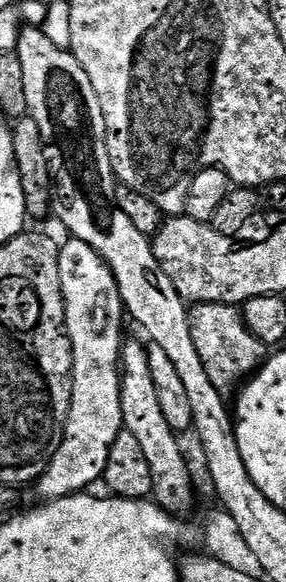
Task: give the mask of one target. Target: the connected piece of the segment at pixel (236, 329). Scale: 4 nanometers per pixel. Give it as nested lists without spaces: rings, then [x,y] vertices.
[[[197,303],[188,310],[187,316],[189,333],[193,333],[193,345],[201,356],[201,365],[205,365],[205,373],[209,373],[209,381],[213,381],[213,385],[217,385],[219,391],[234,392],[267,362],[268,344],[259,340],[247,328],[242,310],[236,304]]]

